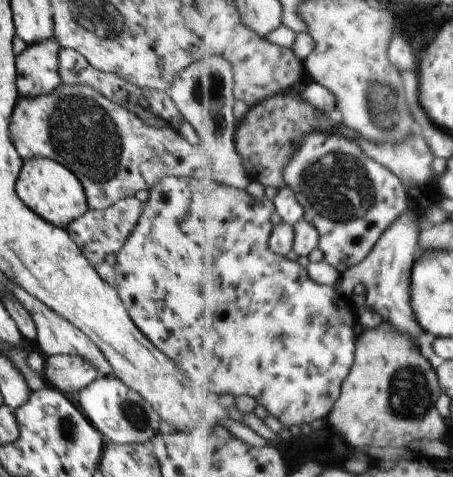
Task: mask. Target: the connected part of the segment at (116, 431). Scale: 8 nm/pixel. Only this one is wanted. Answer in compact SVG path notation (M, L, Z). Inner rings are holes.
M102 375L94 379L88 386L78 392L78 404L85 417L101 432L106 442L118 444L150 443L150 440L160 434L159 414L154 407L134 389L126 386L116 375Z

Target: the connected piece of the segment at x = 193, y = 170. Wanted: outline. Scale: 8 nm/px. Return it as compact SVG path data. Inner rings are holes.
M61 82L51 93L45 95L38 95L37 97L23 97L20 95L17 98L17 103L14 105L12 111L11 121L9 124L9 135L13 142L14 148L17 153L22 157L22 160L32 157L46 157L60 164L63 164L78 180L82 183L87 198L89 208L102 210L106 207L112 206L115 202L125 199L126 197L134 197L134 194L138 190L150 190L153 186L156 186L166 176L170 177L195 177L202 179L214 178L214 164L213 154L210 153L210 158L206 160L203 157L203 153L196 145L193 138L189 133L178 130L170 130L170 128L152 128L143 122L138 115L135 115L132 111L129 111L124 105L115 103L110 99L107 99L100 91L95 91L90 85L76 84L64 84Z

